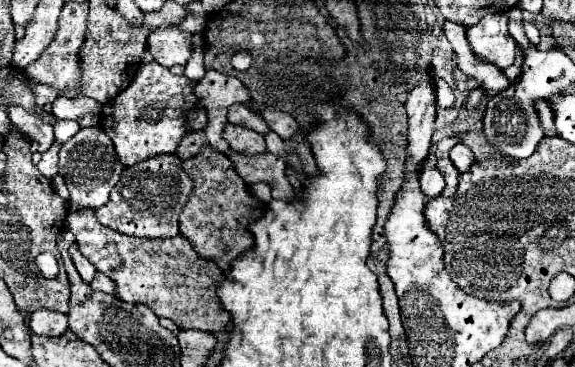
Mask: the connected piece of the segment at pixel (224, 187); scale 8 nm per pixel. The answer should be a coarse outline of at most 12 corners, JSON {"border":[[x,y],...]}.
{"border":[[226,155],[186,159],[180,233],[228,273],[268,205]]}

